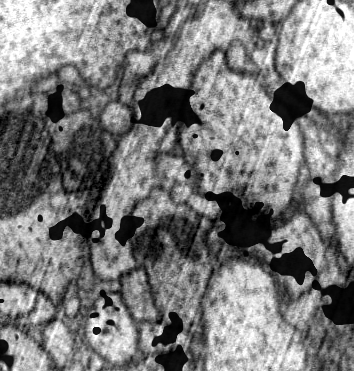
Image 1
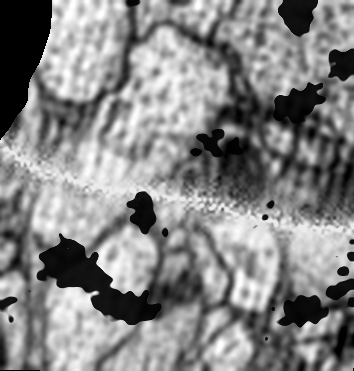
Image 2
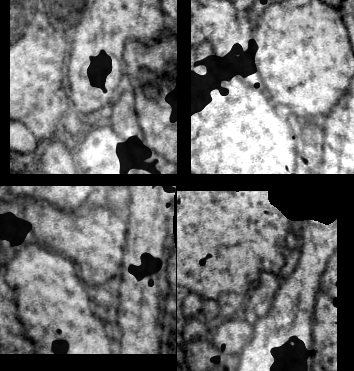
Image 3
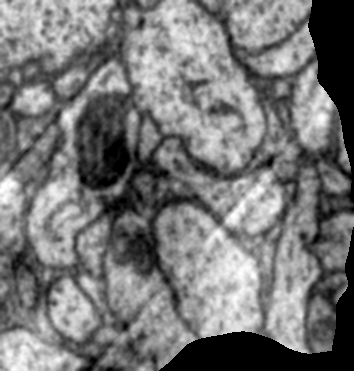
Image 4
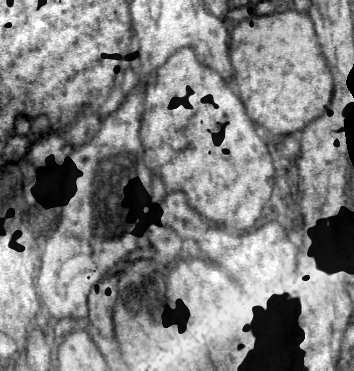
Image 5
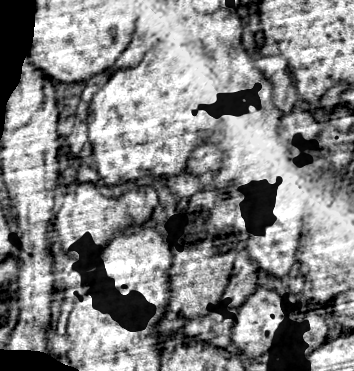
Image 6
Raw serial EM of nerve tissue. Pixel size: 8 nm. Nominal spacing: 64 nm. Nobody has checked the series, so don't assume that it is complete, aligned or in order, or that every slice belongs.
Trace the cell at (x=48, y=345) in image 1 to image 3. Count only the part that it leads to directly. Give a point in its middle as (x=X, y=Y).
(x=57, y=163)

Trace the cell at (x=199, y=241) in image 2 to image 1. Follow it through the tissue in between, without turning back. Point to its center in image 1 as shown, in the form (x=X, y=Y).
(x=137, y=295)

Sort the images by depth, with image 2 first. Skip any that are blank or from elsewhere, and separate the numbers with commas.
2, 4, 5, 3, 6, 1

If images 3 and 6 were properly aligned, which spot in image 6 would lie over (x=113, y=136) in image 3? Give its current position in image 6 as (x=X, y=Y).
(x=253, y=300)

